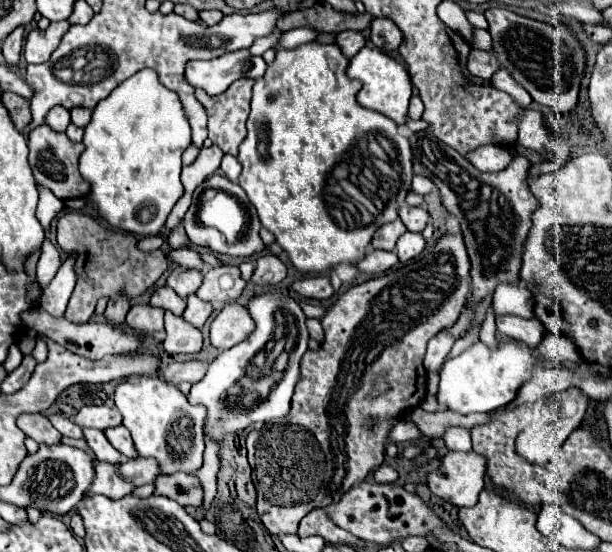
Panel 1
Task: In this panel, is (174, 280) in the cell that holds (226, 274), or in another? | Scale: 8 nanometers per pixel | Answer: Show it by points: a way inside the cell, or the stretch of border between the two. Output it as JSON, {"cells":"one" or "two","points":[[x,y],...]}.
{"cells":"two","points":[[195,294],[197,292],[197,289],[199,289],[199,287],[201,286],[204,277],[203,272]]}

